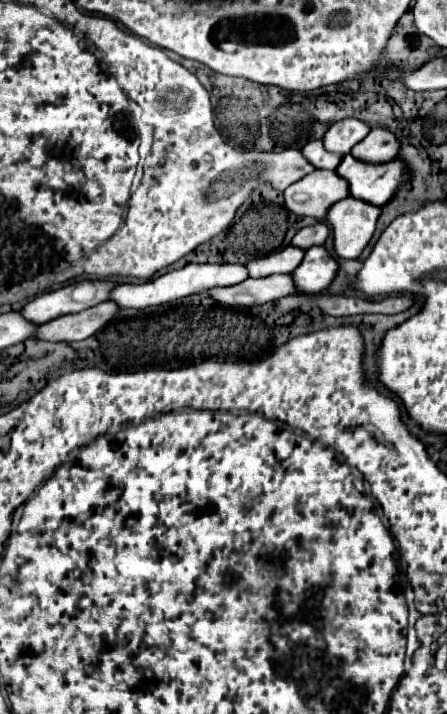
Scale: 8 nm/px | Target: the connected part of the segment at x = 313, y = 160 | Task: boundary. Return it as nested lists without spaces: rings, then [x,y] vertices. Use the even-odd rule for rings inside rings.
[[[312,140],[312,142],[308,142],[300,152],[304,154],[304,158],[308,158],[308,162],[310,162],[314,168],[324,168],[324,170],[336,170],[336,166],[338,166],[340,160],[342,160],[342,156],[326,152],[324,146],[322,146],[322,140]]]

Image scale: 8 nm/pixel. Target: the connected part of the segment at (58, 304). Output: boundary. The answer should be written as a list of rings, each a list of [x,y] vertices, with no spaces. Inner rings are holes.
[[[108,280],[74,282],[36,296],[22,308],[22,314],[36,324],[44,324],[64,314],[76,314],[108,300],[108,290],[114,290],[116,286],[118,284]]]

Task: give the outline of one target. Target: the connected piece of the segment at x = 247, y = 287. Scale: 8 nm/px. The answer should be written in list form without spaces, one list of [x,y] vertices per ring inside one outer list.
[[[276,274],[276,276],[258,278],[258,280],[246,278],[236,286],[212,288],[208,290],[208,294],[212,300],[228,306],[258,306],[270,300],[278,300],[282,296],[294,294],[294,286],[288,274]]]

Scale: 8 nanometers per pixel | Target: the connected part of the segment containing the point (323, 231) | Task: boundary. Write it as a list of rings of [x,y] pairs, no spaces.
[[[318,222],[316,226],[308,226],[308,228],[302,228],[296,232],[296,236],[292,238],[292,246],[296,248],[302,248],[302,250],[308,250],[312,246],[320,246],[326,242],[328,238],[328,226],[324,222]]]

